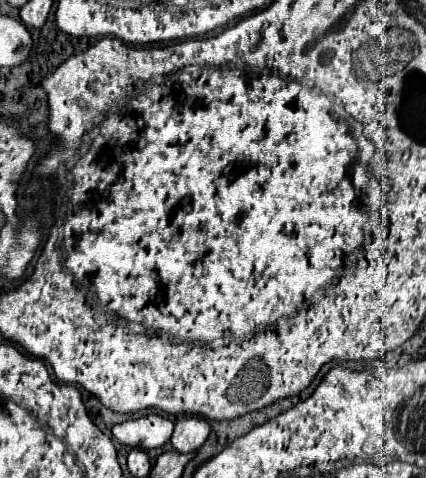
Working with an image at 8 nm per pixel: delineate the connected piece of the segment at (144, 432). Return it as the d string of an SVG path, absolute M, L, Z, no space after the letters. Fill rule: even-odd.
M150 414L150 416L116 424L112 428L112 434L124 446L152 450L152 448L164 446L170 440L172 430L174 430L174 424L168 418Z

